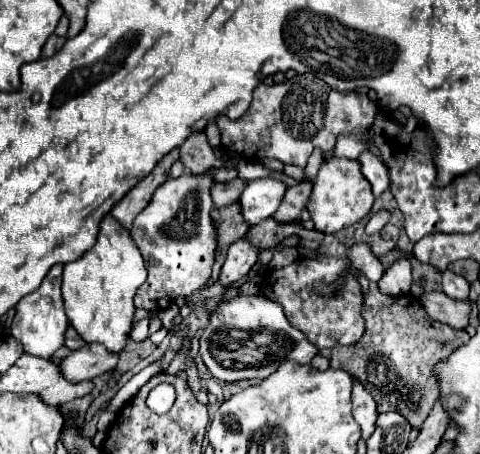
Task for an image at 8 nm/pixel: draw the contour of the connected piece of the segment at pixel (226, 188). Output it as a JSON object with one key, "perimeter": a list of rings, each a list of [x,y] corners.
{"perimeter":[[[233,179],[229,183],[215,183],[213,189],[211,189],[211,195],[213,195],[213,203],[215,207],[225,207],[225,205],[231,205],[239,199],[241,191],[245,189],[245,181],[243,179]]]}

